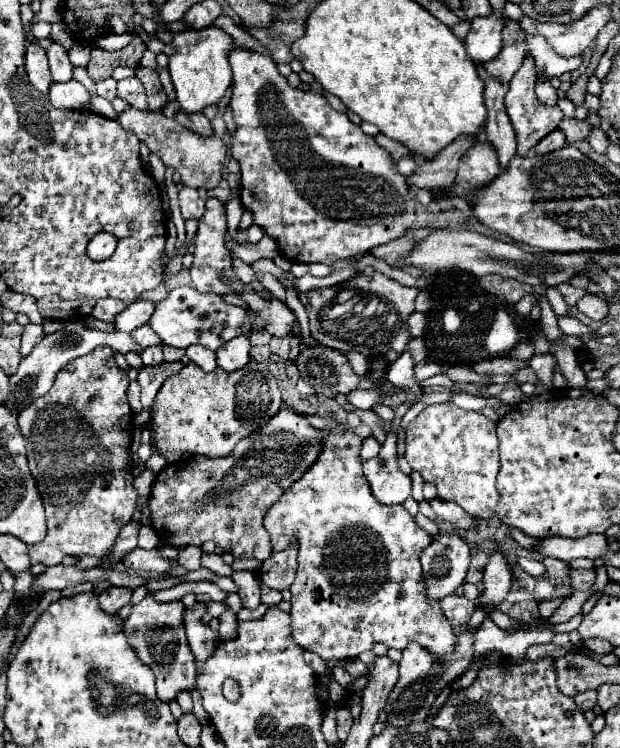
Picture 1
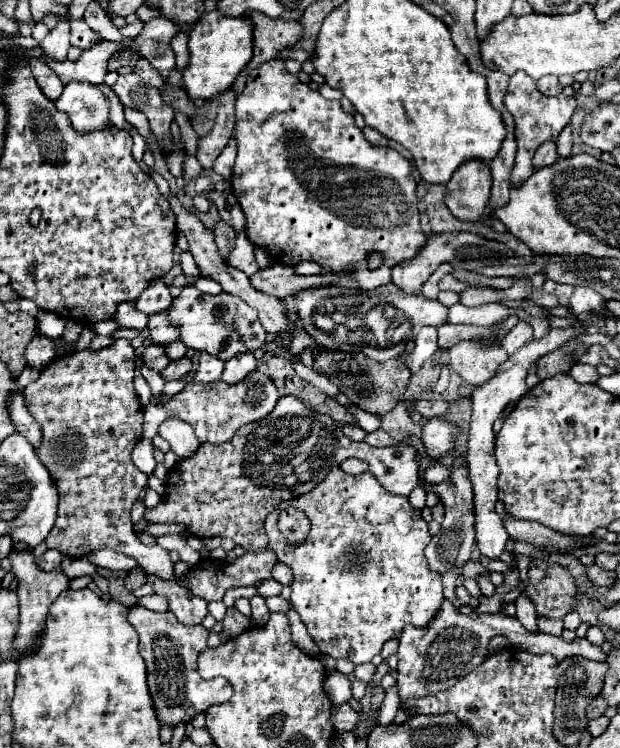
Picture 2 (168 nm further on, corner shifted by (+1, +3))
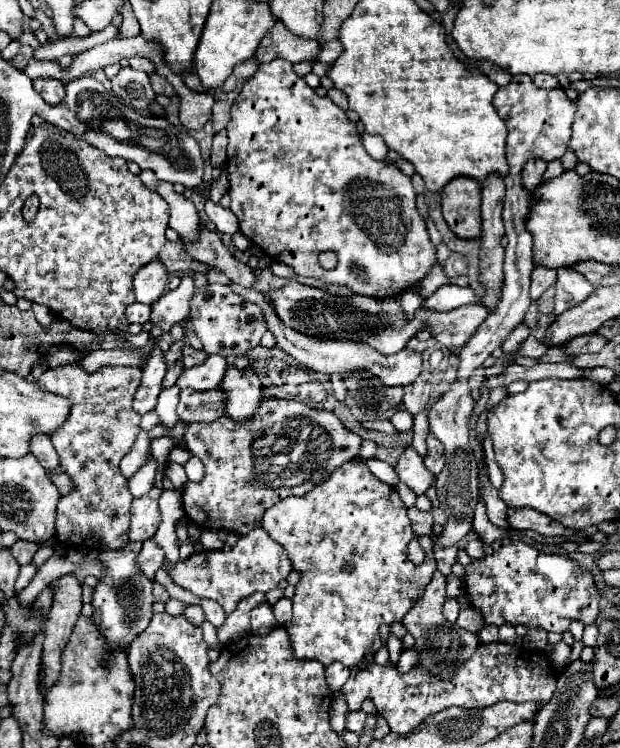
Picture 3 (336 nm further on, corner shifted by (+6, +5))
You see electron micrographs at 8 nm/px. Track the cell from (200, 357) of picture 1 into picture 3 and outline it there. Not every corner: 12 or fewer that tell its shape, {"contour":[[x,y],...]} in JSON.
{"contour":[[207,356],[185,370],[179,390],[213,390],[225,374],[223,356]]}

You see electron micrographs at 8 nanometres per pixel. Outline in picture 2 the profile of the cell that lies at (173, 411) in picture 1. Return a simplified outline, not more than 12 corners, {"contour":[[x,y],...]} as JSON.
{"contour":[[258,368],[242,384],[188,384],[164,406],[200,442],[222,444],[262,420],[278,398]]}

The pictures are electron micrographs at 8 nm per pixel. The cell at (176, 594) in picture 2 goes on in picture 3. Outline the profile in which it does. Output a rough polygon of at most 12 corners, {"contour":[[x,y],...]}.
{"contour":[[201,606],[185,608],[183,616],[199,626],[205,620]]}

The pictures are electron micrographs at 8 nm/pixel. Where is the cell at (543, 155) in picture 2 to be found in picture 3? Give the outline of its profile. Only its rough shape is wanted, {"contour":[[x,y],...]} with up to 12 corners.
{"contour":[[529,160],[521,174],[523,186],[533,190],[541,182],[547,162]]}

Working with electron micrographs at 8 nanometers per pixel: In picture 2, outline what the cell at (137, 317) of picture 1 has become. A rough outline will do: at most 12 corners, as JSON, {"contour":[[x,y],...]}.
{"contour":[[162,278],[152,280],[136,300],[148,316],[172,304],[170,288]]}

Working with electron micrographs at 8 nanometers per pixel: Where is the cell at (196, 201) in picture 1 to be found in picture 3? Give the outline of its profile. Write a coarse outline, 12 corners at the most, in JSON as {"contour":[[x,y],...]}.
{"contour":[[205,202],[205,212],[219,232],[239,232],[237,216],[221,204]]}

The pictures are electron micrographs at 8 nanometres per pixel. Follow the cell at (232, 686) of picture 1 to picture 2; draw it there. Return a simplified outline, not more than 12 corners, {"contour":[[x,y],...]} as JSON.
{"contour":[[132,606],[160,724],[178,726],[232,697],[204,680],[202,624]]}

